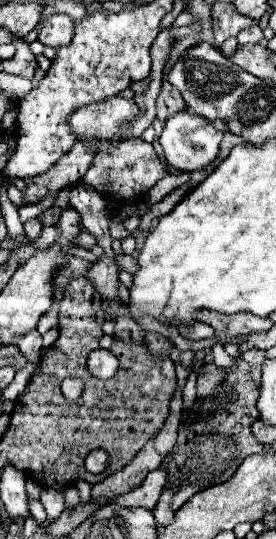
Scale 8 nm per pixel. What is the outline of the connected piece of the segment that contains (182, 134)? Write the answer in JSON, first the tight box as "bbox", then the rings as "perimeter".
{"bbox":[160,110,222,172],"perimeter":[[[184,110],[184,112],[170,116],[166,120],[164,132],[160,136],[160,144],[164,148],[168,166],[176,168],[180,172],[196,172],[196,170],[210,166],[218,158],[220,140],[222,140],[222,132],[216,130],[206,118],[202,118],[190,110]]]}

